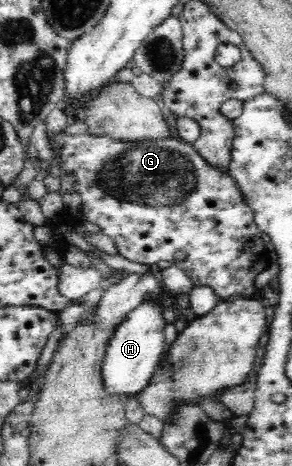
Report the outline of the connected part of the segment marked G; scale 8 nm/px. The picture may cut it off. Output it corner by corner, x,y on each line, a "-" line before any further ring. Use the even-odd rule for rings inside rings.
49,134
49,138
53,140
53,152
57,154
59,150
59,158
61,158
61,166
63,166
63,172
71,170
75,172
77,176
77,184
73,190
79,190
81,198
83,198
83,204
80,210
83,210
84,222
91,222
94,226
99,227
99,230
107,236
110,236
116,243
118,252
123,258
133,260
133,262
139,262
141,264
152,265
159,262
159,260
168,260
173,265
178,266
187,275
187,278
191,279
191,283
195,287
211,287
211,290
215,291
215,295
219,297
219,300
231,299
234,296
242,296
248,299
253,298
257,292
257,288
253,284
254,278
263,270
267,270
272,264
269,250
261,241
262,232
258,229
258,226
254,222
254,212
252,208
243,200
243,195
239,190
238,184
234,181
234,177
229,174
229,171
221,169
219,165
207,164
207,161
199,156
197,149
193,143
181,141
173,137
157,137
155,140
139,140
139,141
121,141
115,140
113,137
107,136
63,136
63,134
-
177,252
185,252
187,254
185,260
177,261
175,254

